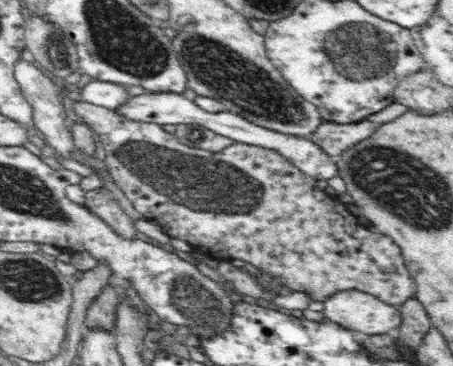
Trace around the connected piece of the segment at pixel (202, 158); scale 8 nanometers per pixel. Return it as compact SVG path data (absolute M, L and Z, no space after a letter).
M84 100L76 101L72 104L73 110L77 116L82 118L82 122L91 127L94 132L100 136L100 142L105 150L105 161L101 165L102 169L107 169L111 174L114 183L126 195L131 206L143 215L144 220L151 221L159 227L168 237L180 239L192 245L192 247L203 255L210 255L216 260L231 262L238 260L250 263L259 269L260 272L272 276L272 279L283 288L293 292L305 292L310 296L312 301L320 302L331 297L332 294L342 290L358 289L376 298L382 302L398 307L404 304L408 298L415 298L416 284L409 275L402 256L402 250L388 237L376 230L368 230L356 216L348 209L346 204L340 202L336 197L332 197L323 189L315 178L304 174L298 170L291 162L288 162L283 156L280 156L273 150L262 148L261 146L252 146L251 144L242 144L233 142L220 152L214 153L202 148L194 148L182 144L174 137L173 134L166 132L162 125L151 122L138 122L130 120L118 111L96 106Z

